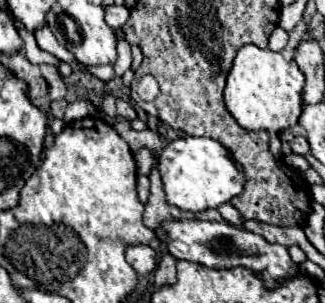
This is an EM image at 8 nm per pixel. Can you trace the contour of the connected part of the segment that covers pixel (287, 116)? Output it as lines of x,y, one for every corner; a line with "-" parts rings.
244,45
234,57
232,69
224,87
224,103
240,127
248,131
280,133
298,123
302,113
302,87
304,73
296,61
288,61
282,53
260,49
256,45

